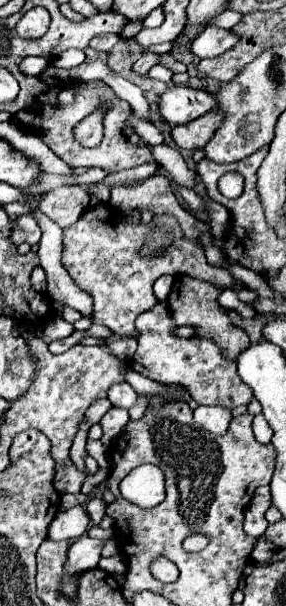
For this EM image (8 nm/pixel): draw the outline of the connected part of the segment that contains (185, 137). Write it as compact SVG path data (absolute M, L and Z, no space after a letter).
M210 112L188 124L174 126L172 140L174 140L176 148L198 150L198 148L204 148L206 142L210 140L210 134L214 134L214 126L218 126L218 114Z

